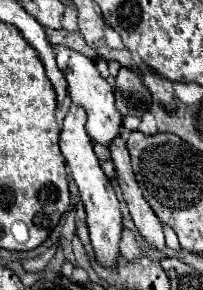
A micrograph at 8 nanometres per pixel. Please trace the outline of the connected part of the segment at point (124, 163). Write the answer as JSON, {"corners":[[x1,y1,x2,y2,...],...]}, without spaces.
{"corners":[[120,138,116,140,116,144,110,146,110,154,118,172,118,184,124,192,124,200,128,204,128,210,132,214,132,220,136,224,136,228,142,232,142,236,158,250,164,250,164,232,160,226,160,220,156,218,156,214,152,212,150,204,144,200,142,190,134,178,132,166,130,166,130,156,126,150,126,142]]}

